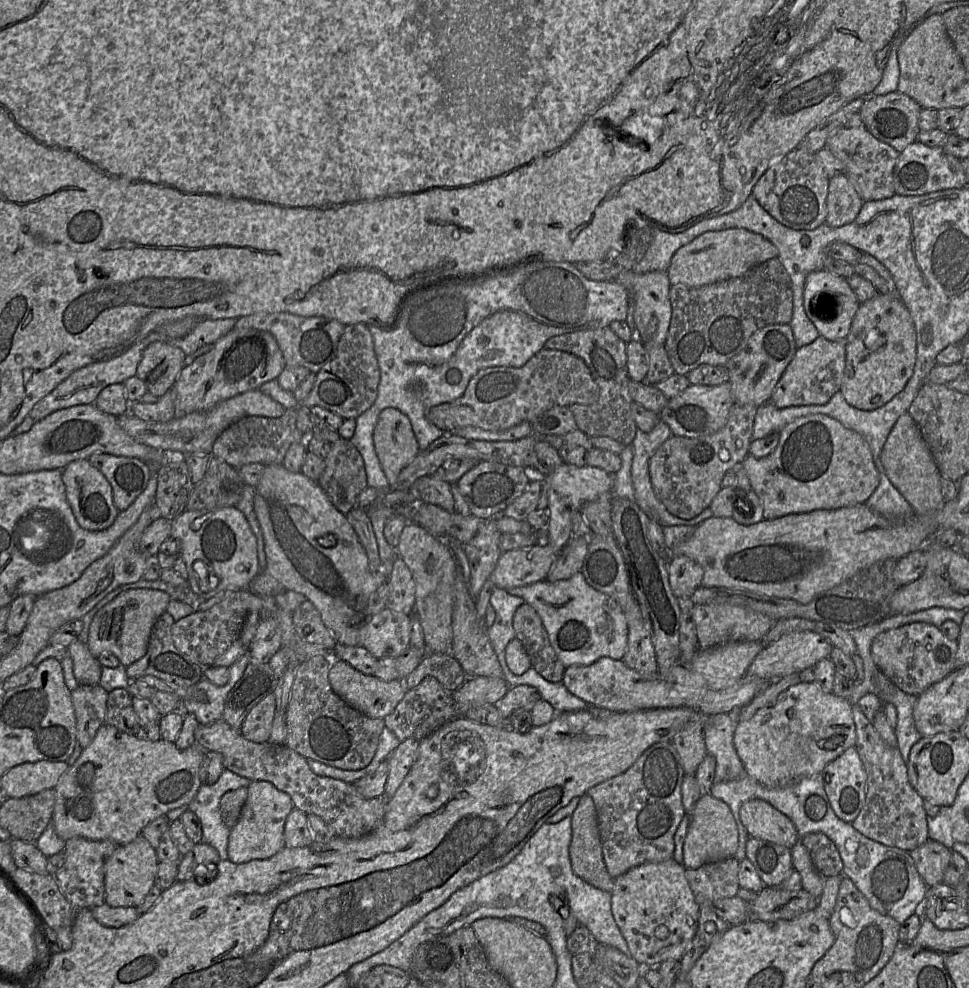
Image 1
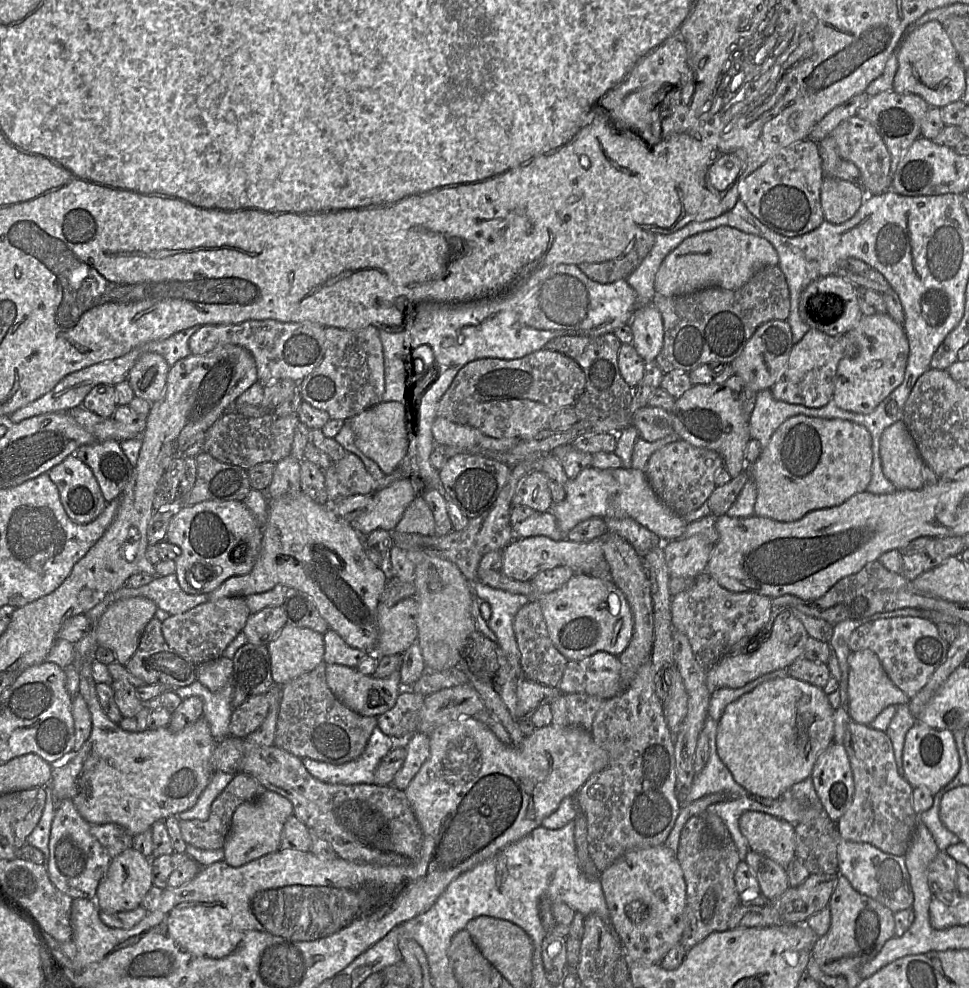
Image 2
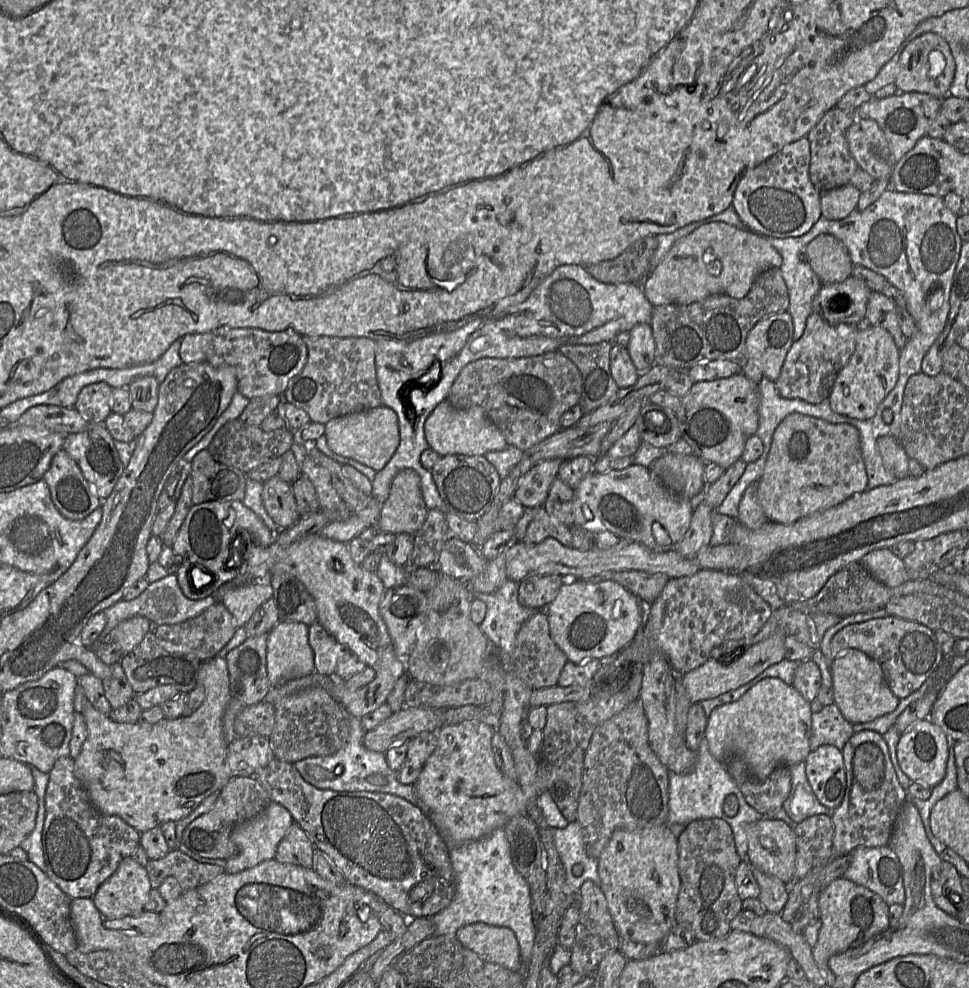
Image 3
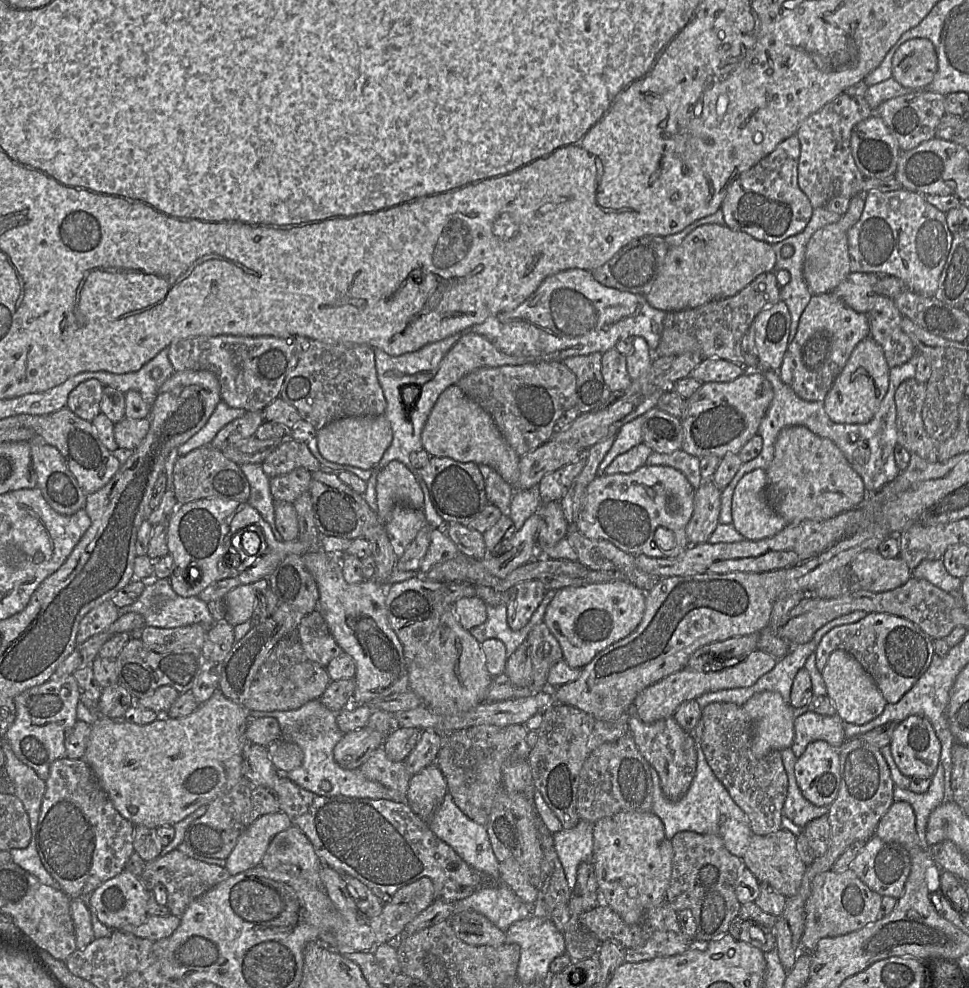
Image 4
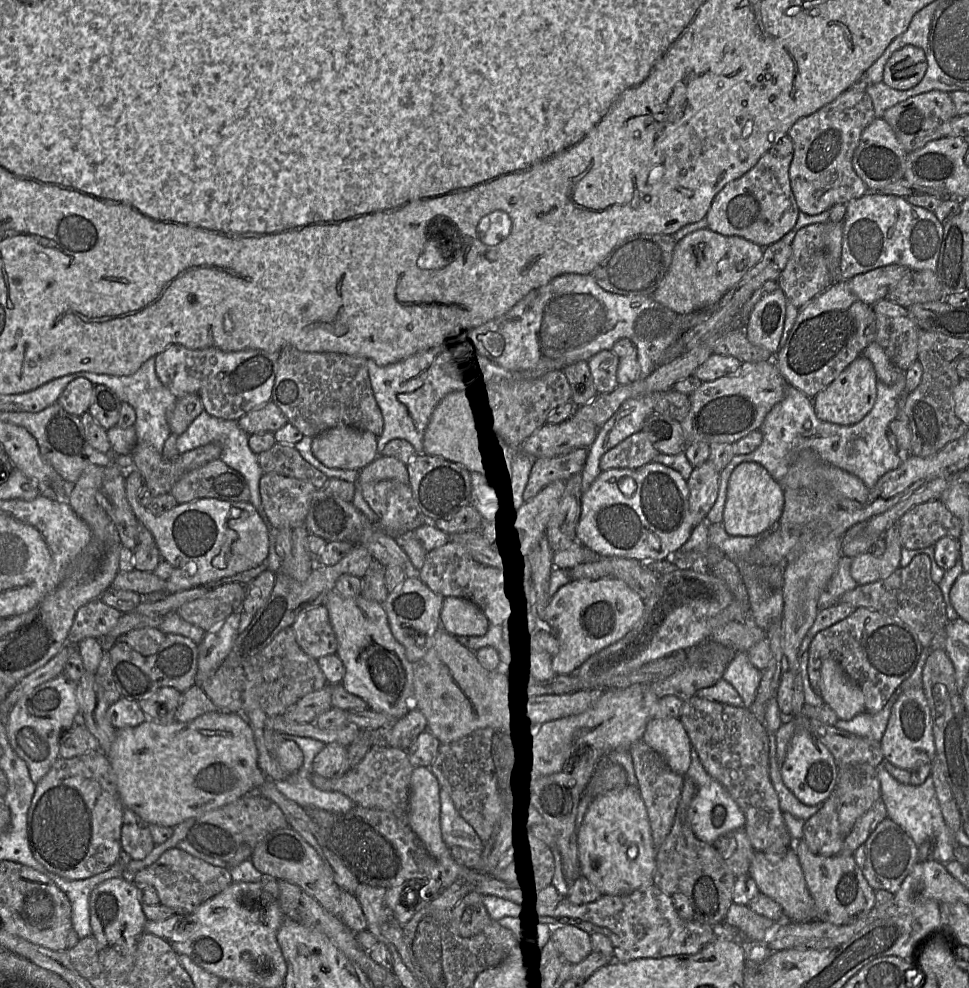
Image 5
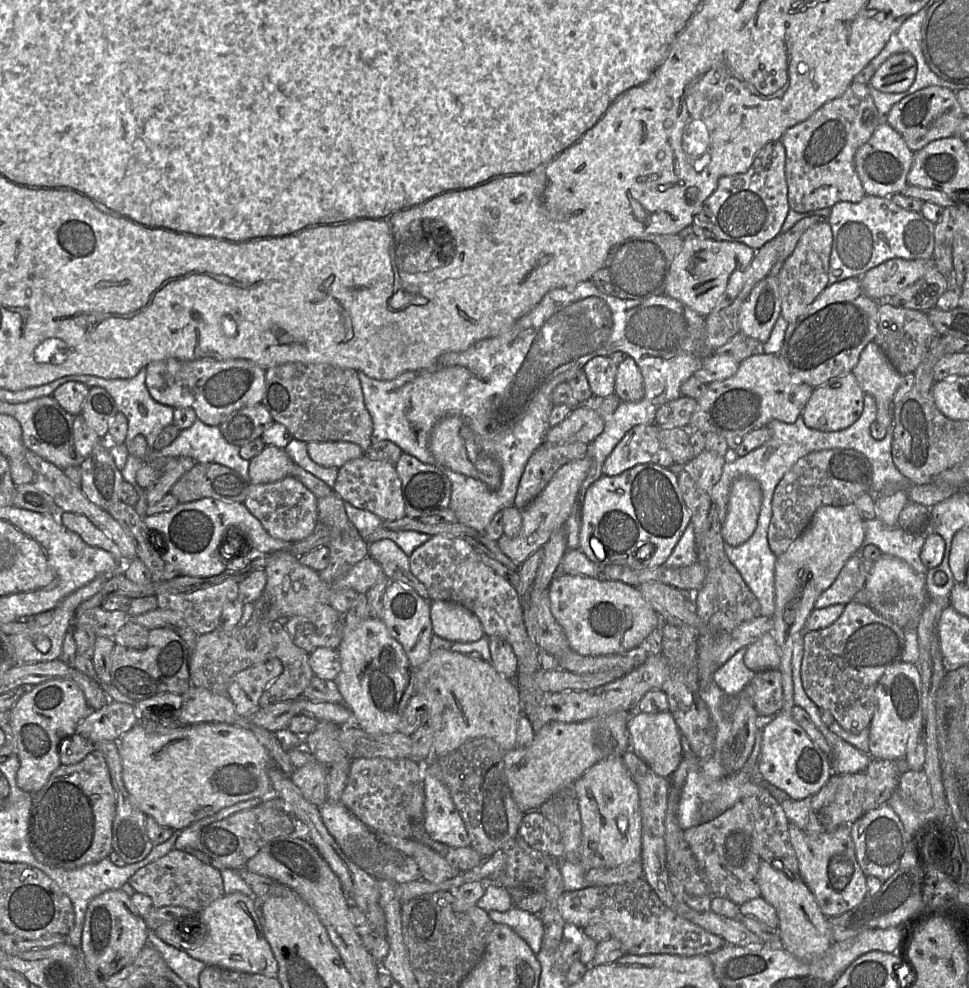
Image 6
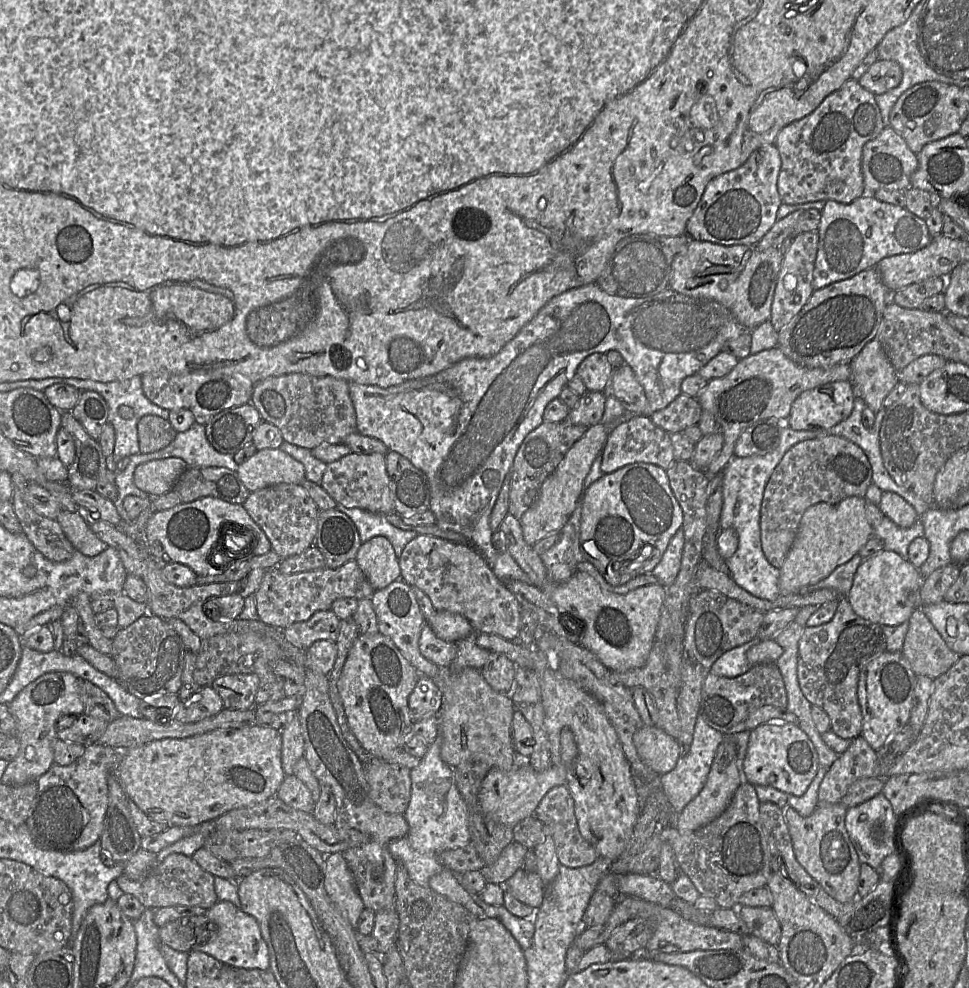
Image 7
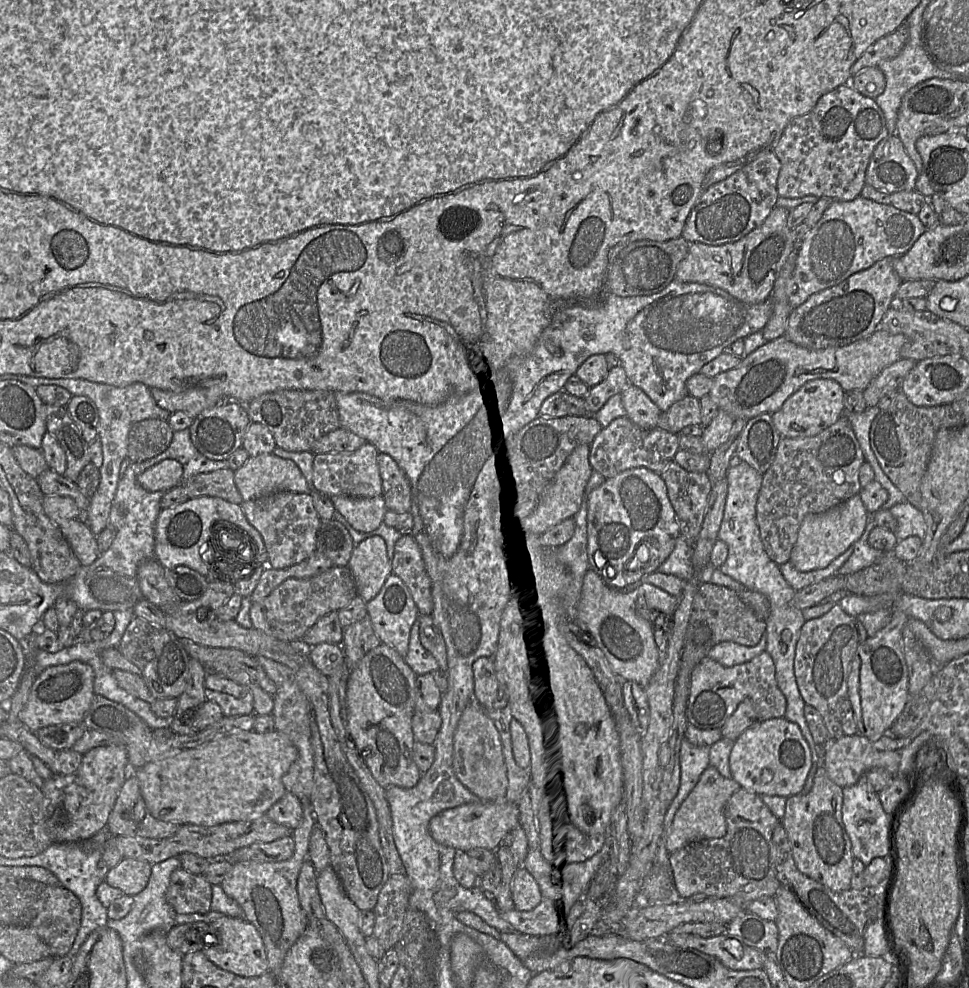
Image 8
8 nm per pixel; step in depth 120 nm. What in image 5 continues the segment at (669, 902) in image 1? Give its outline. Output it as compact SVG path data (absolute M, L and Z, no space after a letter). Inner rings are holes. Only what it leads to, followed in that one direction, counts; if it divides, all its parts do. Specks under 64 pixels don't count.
M636 785L596 796L588 806L577 836L581 875L603 895L627 895L654 884L657 848L647 809Z

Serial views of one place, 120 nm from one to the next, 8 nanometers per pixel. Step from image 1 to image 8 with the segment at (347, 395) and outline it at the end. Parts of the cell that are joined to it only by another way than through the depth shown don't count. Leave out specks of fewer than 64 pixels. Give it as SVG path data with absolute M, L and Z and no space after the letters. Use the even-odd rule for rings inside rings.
M284 389L264 393L246 404L251 422L268 428L275 439L276 446L290 452L312 452L314 444L324 435L340 427L336 395L326 390Z

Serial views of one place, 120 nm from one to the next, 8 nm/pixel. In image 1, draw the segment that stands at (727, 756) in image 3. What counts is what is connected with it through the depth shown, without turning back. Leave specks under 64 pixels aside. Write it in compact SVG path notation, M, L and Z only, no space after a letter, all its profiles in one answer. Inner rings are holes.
M800 681L790 686L779 694L772 705L759 709L748 720L737 722L733 743L747 775L764 785L778 786L799 777L821 773L829 762L855 746L852 708L848 699L825 691L817 683Z

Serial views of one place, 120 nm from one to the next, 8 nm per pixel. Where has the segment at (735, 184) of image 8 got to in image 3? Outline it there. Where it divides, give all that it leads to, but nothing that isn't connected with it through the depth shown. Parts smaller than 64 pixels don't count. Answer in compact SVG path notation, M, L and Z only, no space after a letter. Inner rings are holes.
M803 137L744 174L731 205L748 230L765 237L788 238L802 236L812 228L821 217L821 192L810 180L809 164L810 145Z

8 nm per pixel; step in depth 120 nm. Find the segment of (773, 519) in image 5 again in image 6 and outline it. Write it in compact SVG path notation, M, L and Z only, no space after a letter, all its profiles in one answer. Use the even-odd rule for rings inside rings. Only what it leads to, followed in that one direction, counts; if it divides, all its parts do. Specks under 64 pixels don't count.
M749 476L736 478L730 489L727 515L721 526L724 543L739 546L757 527L762 505L760 484Z

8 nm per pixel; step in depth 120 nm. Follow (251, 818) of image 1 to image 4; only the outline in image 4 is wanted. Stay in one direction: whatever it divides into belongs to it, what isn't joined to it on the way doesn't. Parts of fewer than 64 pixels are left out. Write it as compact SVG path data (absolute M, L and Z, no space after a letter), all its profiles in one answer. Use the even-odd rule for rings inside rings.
M282 811L272 814L266 814L258 818L239 836L235 848L226 859L226 869L228 870L228 872L232 876L234 876L241 872L259 866L274 836L289 829L292 826L293 824L290 818L286 813Z

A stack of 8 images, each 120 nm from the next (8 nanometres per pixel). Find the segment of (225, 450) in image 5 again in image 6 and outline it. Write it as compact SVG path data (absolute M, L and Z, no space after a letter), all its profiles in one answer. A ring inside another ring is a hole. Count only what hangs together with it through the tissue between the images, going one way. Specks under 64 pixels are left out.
M196 418L194 423L189 428L181 430L176 439L170 445L157 451L153 450L154 453L158 453L160 456L164 457L190 457L196 463L218 463L227 466L230 469L233 469L238 472L244 478L244 480L250 484L248 472L249 460L243 459L240 456L239 451L239 446L231 444L225 440L218 426L207 425L203 423L199 418Z

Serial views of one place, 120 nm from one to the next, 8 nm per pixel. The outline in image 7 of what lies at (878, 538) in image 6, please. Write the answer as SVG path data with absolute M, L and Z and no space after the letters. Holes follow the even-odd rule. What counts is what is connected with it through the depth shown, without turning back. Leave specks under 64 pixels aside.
M885 516L873 529L873 535L883 541L885 550L894 551L908 560L908 547L914 539L924 537L924 527L918 519L912 526L902 528Z

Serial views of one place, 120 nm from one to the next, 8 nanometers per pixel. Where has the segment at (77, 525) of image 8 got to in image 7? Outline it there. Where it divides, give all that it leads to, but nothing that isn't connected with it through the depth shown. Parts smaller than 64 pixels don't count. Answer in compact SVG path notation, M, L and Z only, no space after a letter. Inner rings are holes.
M61 511L56 521L74 549L85 556L95 557L109 547L91 531L77 513Z

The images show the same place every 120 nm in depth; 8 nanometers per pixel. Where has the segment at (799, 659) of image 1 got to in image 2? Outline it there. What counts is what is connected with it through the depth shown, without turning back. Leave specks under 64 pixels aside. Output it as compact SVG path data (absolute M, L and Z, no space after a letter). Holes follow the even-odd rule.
M784 612L777 616L768 638L756 646L752 650L743 650L741 654L731 653L722 657L717 663L706 670L705 682L707 687L713 692L721 688L740 688L756 678L771 673L775 670L789 668L789 666L797 659L801 658L804 651L804 646L809 638L809 635L803 624L791 613Z

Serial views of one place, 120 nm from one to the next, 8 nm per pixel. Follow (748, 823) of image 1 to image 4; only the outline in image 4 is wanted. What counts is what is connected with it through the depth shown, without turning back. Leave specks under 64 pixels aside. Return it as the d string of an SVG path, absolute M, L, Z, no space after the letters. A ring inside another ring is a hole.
M784 828L763 836L752 834L742 857L744 866L753 873L759 883L769 885L786 898L798 892L807 867L798 854L796 840L797 836Z

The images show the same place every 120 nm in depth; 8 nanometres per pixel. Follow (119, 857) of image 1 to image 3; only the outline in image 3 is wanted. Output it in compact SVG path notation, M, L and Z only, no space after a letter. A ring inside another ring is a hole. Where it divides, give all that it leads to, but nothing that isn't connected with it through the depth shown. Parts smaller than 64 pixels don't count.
M127 857L92 897L104 919L138 916L152 890L146 867Z

